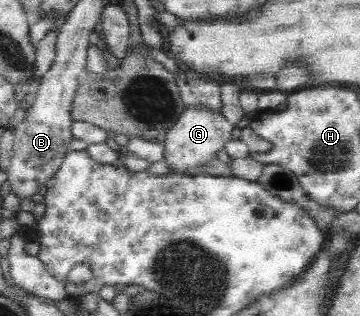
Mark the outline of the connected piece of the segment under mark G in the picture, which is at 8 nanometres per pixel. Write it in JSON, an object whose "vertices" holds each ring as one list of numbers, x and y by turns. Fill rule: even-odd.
{"vertices":[[185,108,164,137,161,161,167,174,201,175,204,165,217,158,219,151,232,138,233,128,234,125,225,120,222,112,213,112,209,108]]}

